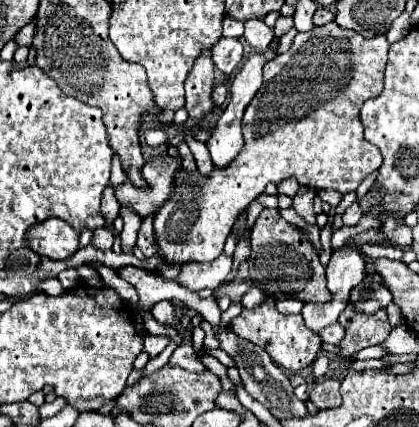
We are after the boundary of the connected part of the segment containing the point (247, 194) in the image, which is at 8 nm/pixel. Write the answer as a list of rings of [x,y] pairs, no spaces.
[[[335,22],[325,26],[315,26],[309,32],[299,32],[291,48],[265,64],[263,86],[257,96],[251,100],[243,114],[243,148],[237,158],[225,168],[225,174],[217,174],[213,168],[211,174],[201,176],[199,172],[179,172],[173,176],[173,192],[169,200],[155,214],[155,236],[159,242],[159,256],[171,264],[183,262],[213,262],[225,246],[225,240],[253,198],[257,198],[267,182],[281,182],[285,178],[297,178],[299,184],[321,190],[333,188],[341,194],[357,190],[365,176],[375,172],[383,158],[375,144],[363,138],[363,126],[359,122],[359,108],[367,98],[381,94],[383,90],[383,72],[387,64],[389,42],[385,36],[363,38],[353,30],[345,30]]]

